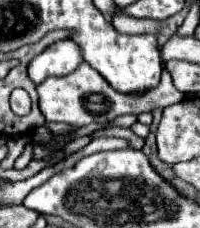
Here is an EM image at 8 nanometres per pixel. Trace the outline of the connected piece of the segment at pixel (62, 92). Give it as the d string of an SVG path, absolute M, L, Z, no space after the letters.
M80 63L76 71L64 77L50 77L44 83L38 85L38 95L40 95L40 111L46 117L46 121L58 121L58 123L68 123L74 127L82 127L88 123L108 123L118 115L134 113L140 115L144 111L152 111L156 107L164 109L172 103L178 103L184 99L184 93L174 89L170 73L164 69L162 81L156 89L150 89L150 93L144 93L142 97L132 97L124 93L116 93L116 89L106 83L106 79L94 71L88 63Z

